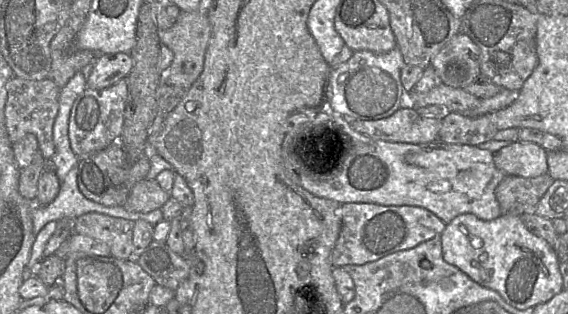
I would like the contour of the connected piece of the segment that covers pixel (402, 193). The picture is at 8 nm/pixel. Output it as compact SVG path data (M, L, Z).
M329 109L319 112L313 121L295 127L298 128L296 134L304 138L309 131L321 126L333 129L324 138L336 138L337 148L343 148L338 155L334 154L323 165L321 162L321 166L319 164L318 170L330 173L332 179L319 180L308 175L306 172L312 170L300 165L288 151L282 151L284 166L289 178L305 190L339 204L373 203L422 207L445 224L466 213L490 221L501 215L495 189L506 175L531 178L548 173L547 151L533 142L516 141L494 154L478 146L448 144L440 140L427 144L373 140L355 131L350 120Z

